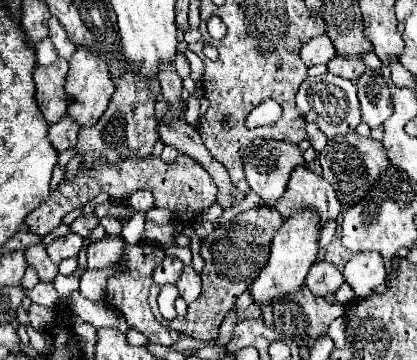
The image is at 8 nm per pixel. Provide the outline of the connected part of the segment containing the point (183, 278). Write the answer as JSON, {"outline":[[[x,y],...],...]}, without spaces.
{"outline":[[[186,265],[186,267],[184,267],[184,273],[180,275],[180,279],[178,279],[178,283],[176,283],[176,287],[178,287],[178,291],[180,291],[180,297],[182,297],[186,303],[192,303],[192,301],[196,301],[196,297],[200,295],[202,281],[200,281],[200,277],[196,275],[196,271],[194,271],[190,265]]]}

